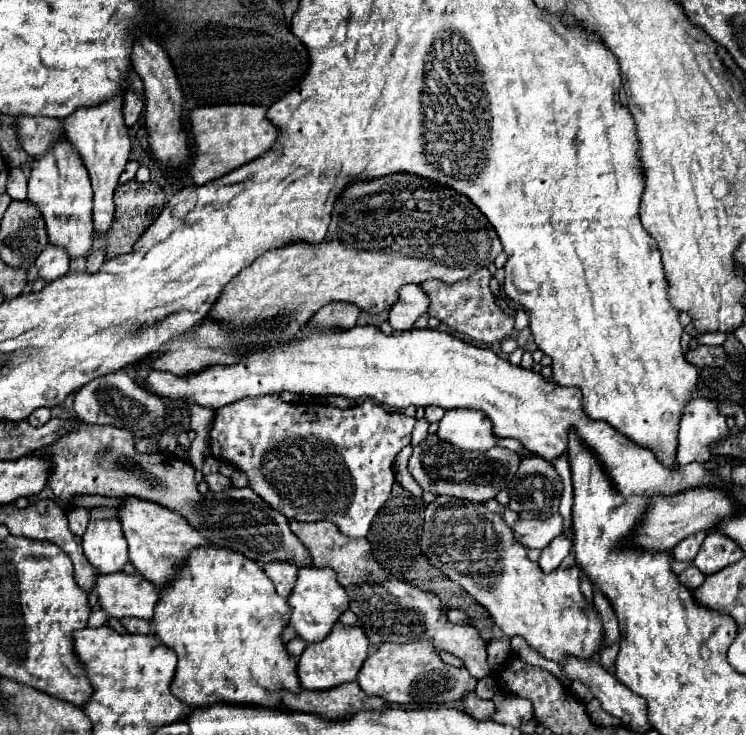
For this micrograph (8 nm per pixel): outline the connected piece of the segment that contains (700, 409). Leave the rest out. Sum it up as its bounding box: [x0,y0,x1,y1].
[676,399,730,465]

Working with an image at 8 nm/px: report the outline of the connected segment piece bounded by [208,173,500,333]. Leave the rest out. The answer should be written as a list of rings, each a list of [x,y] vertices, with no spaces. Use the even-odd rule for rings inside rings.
[[[390,173],[374,181],[354,181],[346,185],[334,203],[332,223],[324,241],[292,241],[290,245],[266,251],[224,287],[208,317],[244,331],[256,321],[266,321],[278,313],[292,313],[290,333],[296,333],[314,311],[330,301],[350,301],[370,313],[378,313],[398,301],[398,289],[402,285],[424,283],[428,279],[446,283],[466,279],[482,269],[482,263],[494,261],[498,253],[500,243],[496,241],[494,227],[468,197],[434,181],[410,177],[410,173]]]

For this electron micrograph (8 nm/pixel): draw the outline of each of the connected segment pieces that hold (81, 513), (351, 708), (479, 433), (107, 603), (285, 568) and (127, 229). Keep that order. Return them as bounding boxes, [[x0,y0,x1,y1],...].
[[68,507,88,535],[278,681,386,719],[438,409,498,453],[94,573,158,619],[264,561,298,597],[106,181,164,259]]

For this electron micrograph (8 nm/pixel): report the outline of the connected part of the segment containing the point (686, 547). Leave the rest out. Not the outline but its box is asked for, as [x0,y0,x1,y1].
[672,533,706,561]

